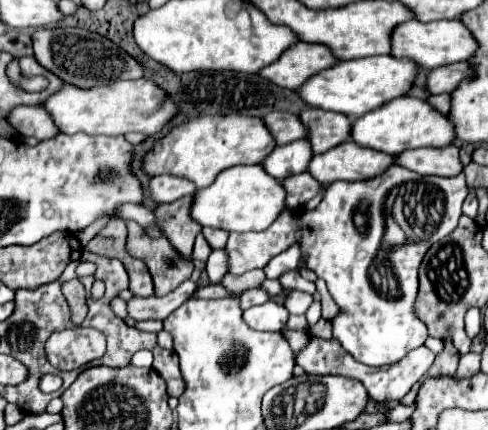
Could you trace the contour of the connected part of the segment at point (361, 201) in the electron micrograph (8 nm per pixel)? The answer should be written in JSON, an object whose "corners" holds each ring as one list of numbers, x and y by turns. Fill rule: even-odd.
{"corners":[[393,165,383,175,371,179,371,181,335,181,327,187,323,201,315,211,291,211,285,209,275,223,259,233,231,233,227,241,227,253,229,253,229,273,241,275,245,271,265,267,275,255,283,253,289,245,299,243,303,255,307,255,307,267,317,273,327,283,327,289,335,303,339,305,339,321,331,321,333,325,333,339,341,343,345,351,349,351,357,361,365,365,387,365,397,363,403,359,411,349,425,343,429,337,427,325,421,323,421,319,415,313,415,299,419,289,419,265,429,251,429,247,447,237,461,217,461,205,465,197,469,195,469,189,465,185,465,175,457,177,421,177,405,167],[413,183,423,185,421,193,429,189,429,201,433,207,441,213,439,225,427,235,427,239,405,243,401,247,395,247,391,253,391,265,395,271,395,279,399,283,401,299,387,301,383,299,369,281,369,267,377,257,377,251,383,241,383,205,389,195,389,191,397,185]]}

